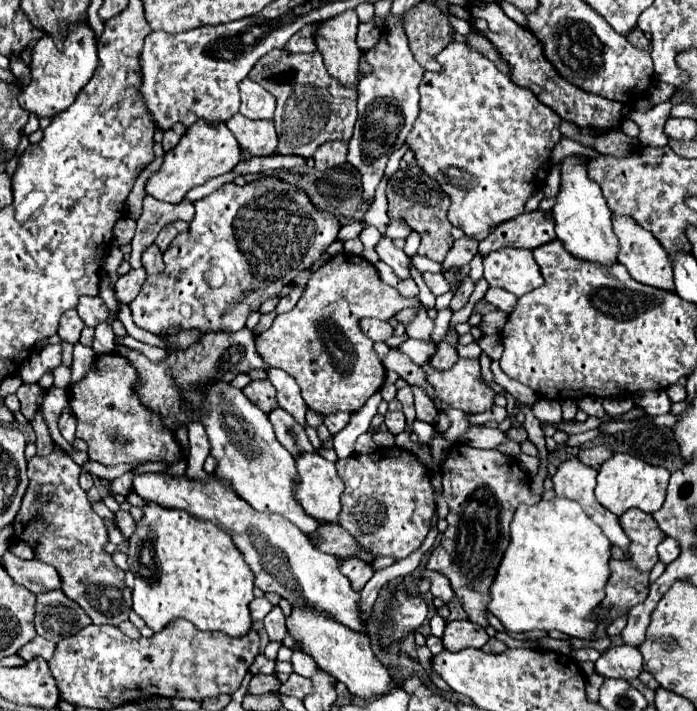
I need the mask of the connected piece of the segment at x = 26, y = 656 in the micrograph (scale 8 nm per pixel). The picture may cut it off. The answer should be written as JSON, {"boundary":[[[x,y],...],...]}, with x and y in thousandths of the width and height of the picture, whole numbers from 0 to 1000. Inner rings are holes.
{"boundary":[[[50,895],[50,900],[44,900],[44,903],[39,903],[33,911],[27,911],[27,923],[33,925],[33,928],[44,928],[47,923],[62,923],[65,928],[70,928],[73,923],[76,923],[76,914],[79,914],[79,903],[73,903],[73,900],[65,900],[65,897],[59,897],[59,895]]]}

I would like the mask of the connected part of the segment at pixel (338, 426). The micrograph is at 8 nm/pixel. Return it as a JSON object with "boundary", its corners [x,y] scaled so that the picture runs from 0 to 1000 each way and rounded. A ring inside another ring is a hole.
{"boundary":[[[486,579],[486,582],[475,582],[475,585],[466,585],[466,588],[463,588],[463,596],[469,596],[469,602],[472,602],[475,610],[484,610],[486,605],[492,605],[492,602],[498,599],[501,585],[504,585],[504,582],[495,582],[495,579],[492,579],[492,582],[489,582],[489,579]]]}

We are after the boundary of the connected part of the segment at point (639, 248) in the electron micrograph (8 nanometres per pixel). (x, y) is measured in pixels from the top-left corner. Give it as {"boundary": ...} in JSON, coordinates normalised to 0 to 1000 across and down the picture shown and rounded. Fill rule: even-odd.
{"boundary":[[[891,304],[879,309],[879,321],[882,329],[891,340],[891,354],[888,354],[888,371],[894,371],[900,377],[900,383],[908,388],[908,394],[928,399],[928,402],[940,402],[945,408],[957,408],[966,411],[966,377],[963,377],[963,366],[957,360],[957,354],[948,349],[948,343],[940,338],[940,332],[934,332],[934,326],[923,323],[920,318],[914,318],[908,309],[902,309],[902,304]]]}

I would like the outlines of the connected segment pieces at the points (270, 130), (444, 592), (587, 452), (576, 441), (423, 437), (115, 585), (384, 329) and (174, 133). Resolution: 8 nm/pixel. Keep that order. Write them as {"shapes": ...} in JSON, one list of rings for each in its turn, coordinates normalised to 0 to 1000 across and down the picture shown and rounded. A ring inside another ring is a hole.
{"shapes":[[[[337,160],[326,180],[340,194],[343,205],[363,219],[389,219],[397,205],[397,188],[389,169],[357,169],[349,160]]],[[[610,802],[607,810],[613,816],[618,816],[618,835],[621,838],[630,838],[638,850],[644,850],[650,844],[650,830],[641,819],[641,813],[636,807],[627,807],[627,805],[618,805],[618,802]]],[[[851,627],[851,630],[839,630],[836,636],[831,636],[828,639],[828,644],[836,650],[836,653],[842,653],[842,655],[848,655],[848,658],[862,658],[862,653],[865,650],[871,650],[874,647],[874,641],[877,641],[877,633],[874,630],[868,630],[868,627]]],[[[858,601],[838,609],[819,612],[812,622],[812,626],[816,629],[835,627],[838,623],[848,620],[859,613],[864,613],[864,609]]],[[[595,591],[595,594],[593,594],[593,608],[601,613],[601,622],[615,624],[615,622],[618,622],[618,610],[621,610],[621,599],[613,596],[613,594]]],[[[82,624],[73,641],[47,641],[42,647],[42,655],[39,655],[42,686],[36,692],[30,717],[19,734],[19,762],[36,762],[44,771],[53,771],[53,788],[73,793],[85,805],[85,813],[90,816],[88,833],[105,847],[110,847],[128,864],[133,878],[171,880],[174,875],[182,872],[188,861],[188,830],[176,819],[179,805],[171,802],[159,779],[151,776],[151,768],[156,762],[154,743],[148,737],[148,729],[133,720],[125,703],[125,695],[116,689],[113,675],[110,675],[113,667],[116,667],[116,658],[102,647],[99,636],[93,636]]],[[[524,447],[524,450],[515,453],[515,459],[535,481],[552,481],[555,475],[564,473],[564,459],[558,453],[549,453],[549,450]]],[[[251,174],[245,183],[240,183],[237,188],[234,188],[234,211],[240,214],[240,211],[245,211],[245,208],[251,208],[254,205],[254,200],[260,197],[260,191],[265,188],[265,180],[260,177],[260,174]]]]}

